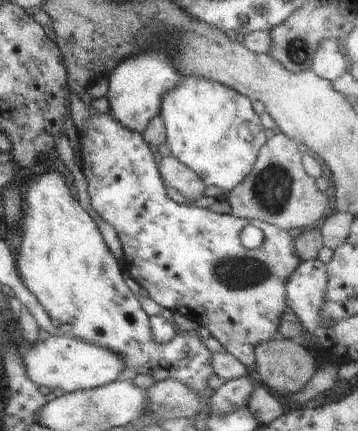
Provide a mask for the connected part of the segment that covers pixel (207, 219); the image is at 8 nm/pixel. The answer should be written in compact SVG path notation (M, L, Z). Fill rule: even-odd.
M92 114L92 117L88 119L84 129L80 133L80 142L77 145L80 163L87 173L87 190L92 207L104 221L110 223L116 230L123 249L123 267L130 271L130 275L140 287L147 289L149 297L156 301L158 305L166 307L166 309L170 309L172 312L181 313L184 317L196 321L198 325L206 327L211 333L211 336L222 345L226 352L231 353L236 359L240 360L240 363L247 366L248 373L255 375L255 347L258 346L260 342L267 342L274 340L275 337L279 337L281 315L288 309L285 285L290 274L300 265L299 257L295 252L294 242L292 242L294 239L291 239L287 231L270 225L269 223L261 222L260 220L236 217L231 213L218 214L212 210L208 210L208 208L195 208L174 202L174 200L166 194L166 187L163 183L162 176L159 174L157 162L158 155L155 150L145 142L144 135L135 131L130 131L128 128L120 125L120 123L118 123L110 114ZM250 224L259 227L260 231L264 234L263 244L256 249L248 249L240 241L240 232L246 225Z

